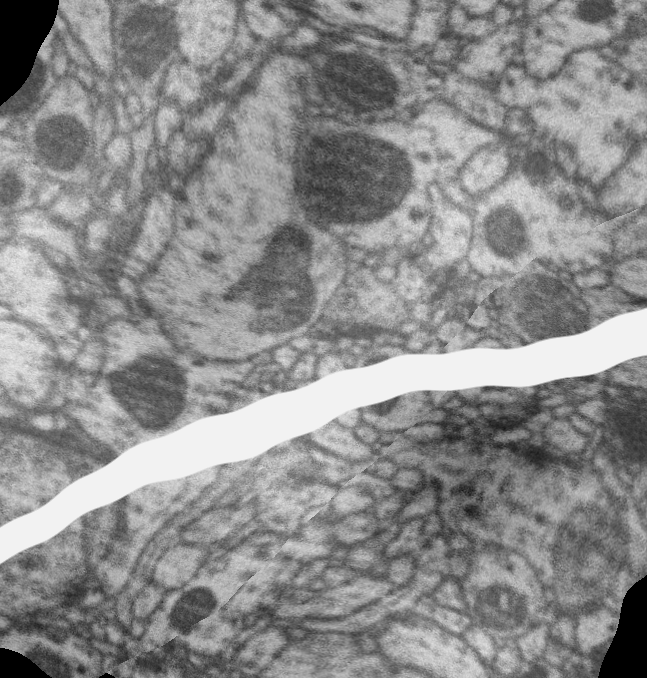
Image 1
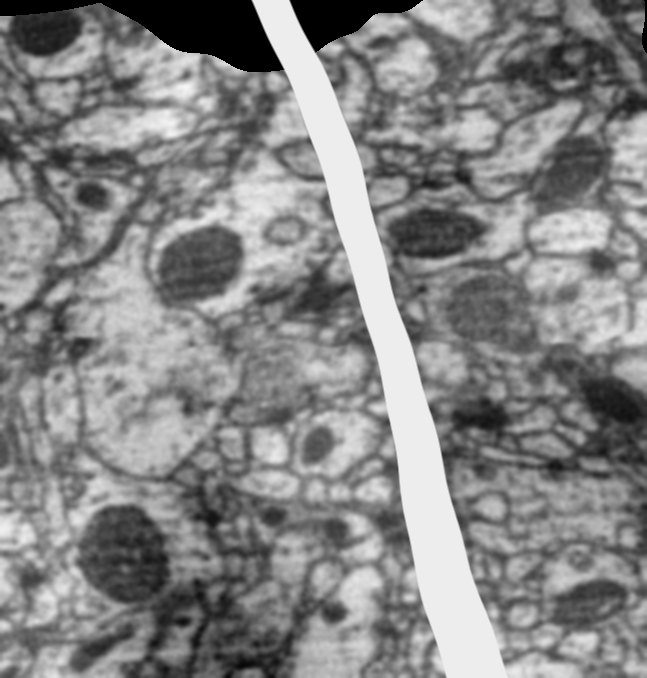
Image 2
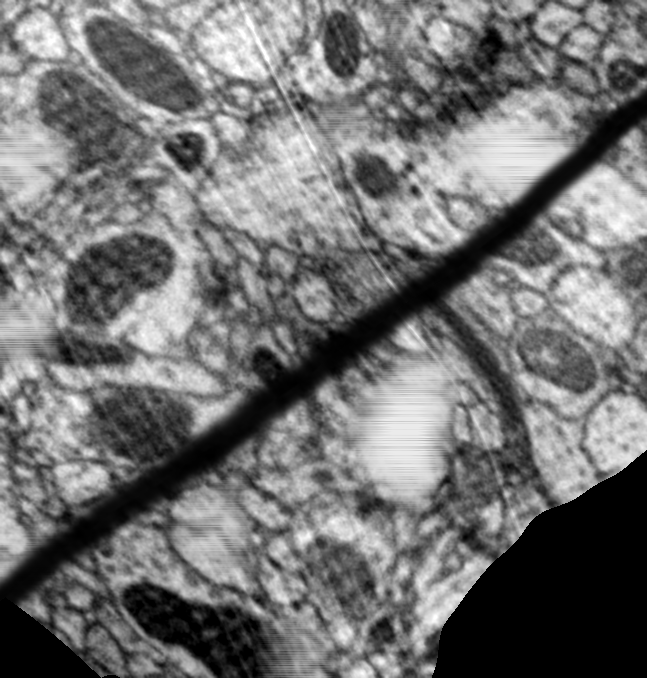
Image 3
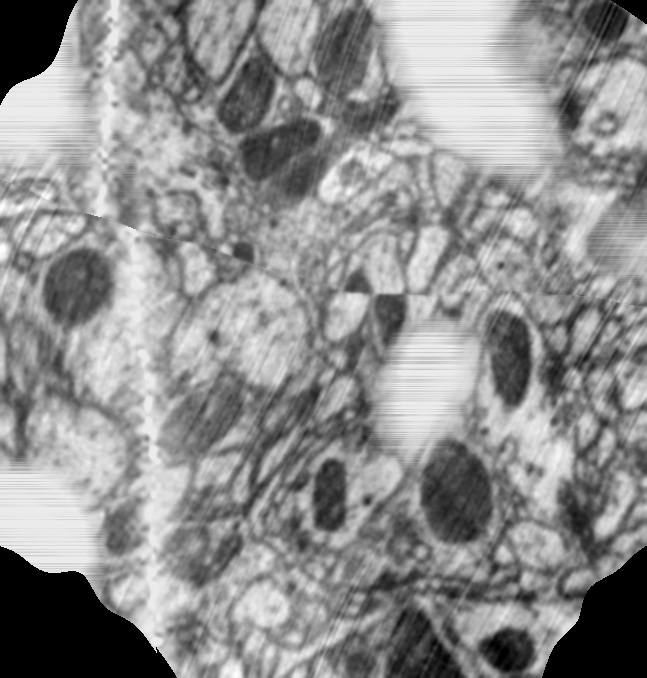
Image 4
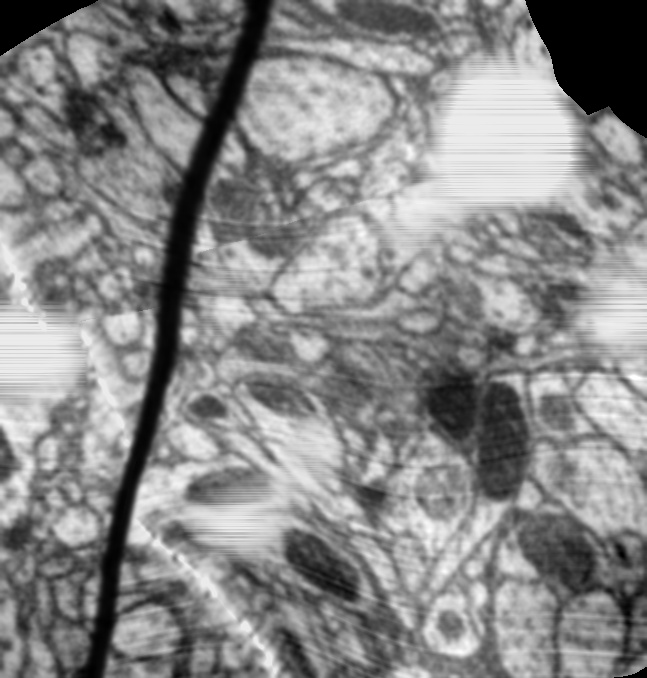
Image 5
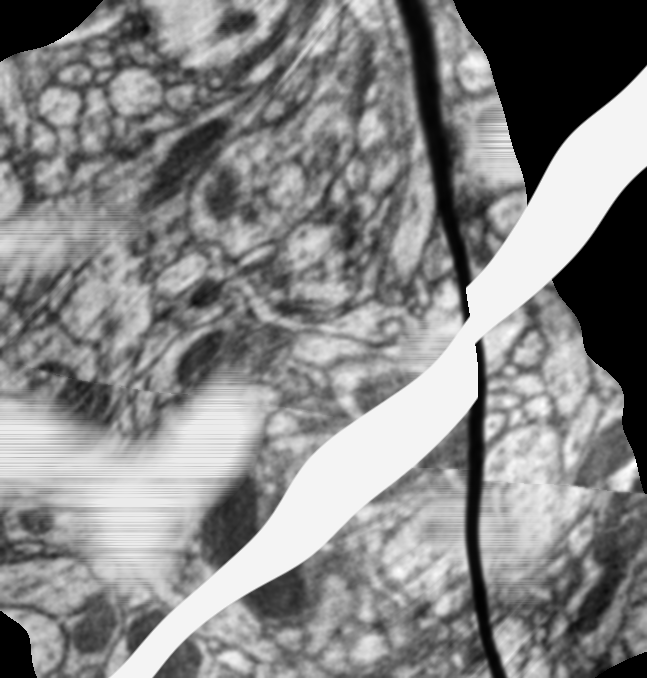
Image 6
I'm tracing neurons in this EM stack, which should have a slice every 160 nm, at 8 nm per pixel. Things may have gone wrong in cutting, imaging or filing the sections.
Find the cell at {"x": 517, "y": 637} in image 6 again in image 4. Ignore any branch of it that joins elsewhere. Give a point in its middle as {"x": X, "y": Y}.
{"x": 40, "y": 233}

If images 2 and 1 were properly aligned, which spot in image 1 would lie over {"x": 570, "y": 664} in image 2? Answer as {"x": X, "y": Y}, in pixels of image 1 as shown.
{"x": 456, "y": 653}

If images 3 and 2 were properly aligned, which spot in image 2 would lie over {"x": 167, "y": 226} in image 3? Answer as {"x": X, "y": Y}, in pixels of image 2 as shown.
{"x": 119, "y": 489}

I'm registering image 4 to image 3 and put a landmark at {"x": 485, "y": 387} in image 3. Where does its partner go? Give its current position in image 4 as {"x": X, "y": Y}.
{"x": 401, "y": 114}

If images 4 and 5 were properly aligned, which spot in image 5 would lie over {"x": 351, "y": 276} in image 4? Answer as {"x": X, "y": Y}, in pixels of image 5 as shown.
{"x": 322, "y": 413}

